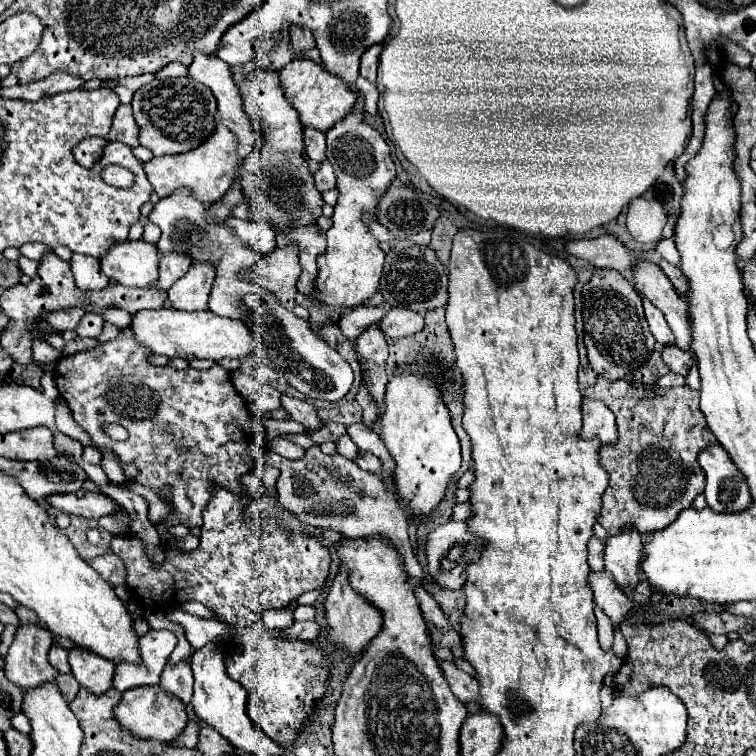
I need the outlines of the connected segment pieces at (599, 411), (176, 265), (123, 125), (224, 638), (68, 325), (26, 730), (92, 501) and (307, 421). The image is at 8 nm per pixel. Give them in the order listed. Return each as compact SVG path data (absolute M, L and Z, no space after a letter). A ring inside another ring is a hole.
M592 399L582 401L582 415L584 415L584 425L578 433L582 439L598 439L602 445L614 443L618 439L616 417L602 401L592 401Z
M168 253L160 257L160 271L158 279L150 285L160 291L168 291L174 281L178 281L188 271L188 257L180 257L180 253Z
M120 105L114 113L112 119L112 129L108 133L110 139L114 141L122 141L130 147L138 147L138 137L136 137L136 123L132 117L132 107L130 105Z
M174 607L166 613L166 617L174 623L180 623L186 629L186 639L194 649L202 649L206 643L210 641L220 641L220 643L228 643L230 637L234 635L234 629L224 627L222 621L214 621L214 619L200 619L196 615L190 615L186 611L182 611L182 607Z
M70 307L70 309L60 309L56 313L52 313L52 317L44 317L58 333L66 331L66 329L74 329L78 325L78 321L84 317L82 309Z
M21 712L14 715L11 719L11 726L25 735L29 734L31 731L27 717Z
M78 489L76 493L56 493L46 499L48 507L60 509L62 513L74 515L74 517L86 517L86 519L100 519L104 515L110 515L118 509L118 505L108 499L106 495L88 493L84 489Z
M288 397L288 407L284 407L290 417L302 425L320 425L322 427L322 421L316 417L316 407L310 405L308 401L302 401L302 399L296 399L296 397Z

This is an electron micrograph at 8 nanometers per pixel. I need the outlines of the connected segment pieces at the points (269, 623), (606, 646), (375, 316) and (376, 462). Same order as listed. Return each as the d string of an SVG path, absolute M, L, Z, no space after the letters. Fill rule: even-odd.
M270 609L264 613L262 621L260 621L260 627L262 629L268 629L268 631L274 631L274 629L284 629L288 625L292 625L292 611L288 609Z
M598 606L594 607L594 614L597 618L599 642L604 650L609 650L612 647L614 640L614 629L612 622Z
M356 307L354 311L346 313L338 321L338 329L342 331L344 337L354 339L358 337L372 321L380 321L384 317L386 309L384 307Z
M360 451L360 453L358 453L358 457L356 457L356 463L358 463L358 467L360 467L360 469L370 471L370 473L374 473L374 475L378 475L378 473L380 473L380 469L382 469L380 459L378 459L378 457L374 457L374 455L372 455L372 453L368 453L368 451Z

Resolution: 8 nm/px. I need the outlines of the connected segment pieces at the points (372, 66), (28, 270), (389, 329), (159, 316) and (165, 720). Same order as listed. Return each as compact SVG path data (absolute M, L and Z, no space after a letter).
M372 45L364 51L364 55L360 57L360 75L366 77L368 81L376 81L376 67L378 67L378 55L382 53L382 45Z
M20 257L20 259L18 259L18 265L20 265L22 273L26 273L26 275L30 275L30 277L36 277L38 267L40 267L40 261L32 261L32 259L28 259L28 257Z
M394 307L380 321L380 327L388 337L406 337L424 329L424 317L412 309Z
M158 309L158 311L140 311L132 315L132 323L128 329L134 333L134 339L148 349L152 355L164 355L170 361L182 357L190 359L236 359L250 351L254 351L256 341L252 341L252 333L240 325L240 321L232 321L228 317L216 317L212 311L204 313L180 313L178 309Z
M160 685L124 691L120 703L114 707L114 717L116 717L118 725L124 731L128 731L130 735L134 735L138 739L154 739L154 741L162 741L162 743L170 743L174 737L178 737L188 721L186 705L180 699L166 695L160 689Z

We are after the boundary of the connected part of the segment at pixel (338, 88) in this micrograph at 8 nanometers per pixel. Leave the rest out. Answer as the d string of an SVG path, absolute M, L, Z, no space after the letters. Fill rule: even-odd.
M292 59L286 67L280 69L278 75L282 81L284 97L300 113L300 121L304 127L328 131L336 121L342 121L346 113L352 109L352 105L356 103L356 95L346 87L346 83L338 75L328 73L314 61Z

